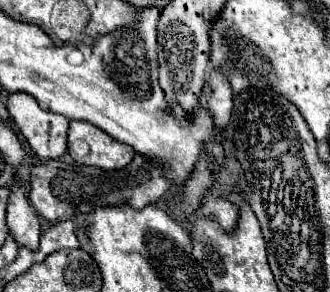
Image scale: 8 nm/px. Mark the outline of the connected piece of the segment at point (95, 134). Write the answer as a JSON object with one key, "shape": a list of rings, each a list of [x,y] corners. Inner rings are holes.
{"shape":[[[71,121],[69,155],[83,165],[101,169],[121,169],[131,163],[135,151],[109,137],[89,121]]]}

